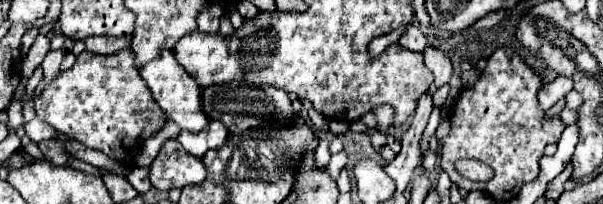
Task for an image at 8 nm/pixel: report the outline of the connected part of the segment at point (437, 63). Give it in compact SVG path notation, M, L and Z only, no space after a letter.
M428 46L428 48L422 52L422 56L424 56L426 66L428 66L428 68L432 70L432 74L434 74L432 90L436 90L436 88L440 88L442 84L450 82L450 78L452 78L452 74L454 74L454 68L452 68L450 58L448 58L442 50Z

